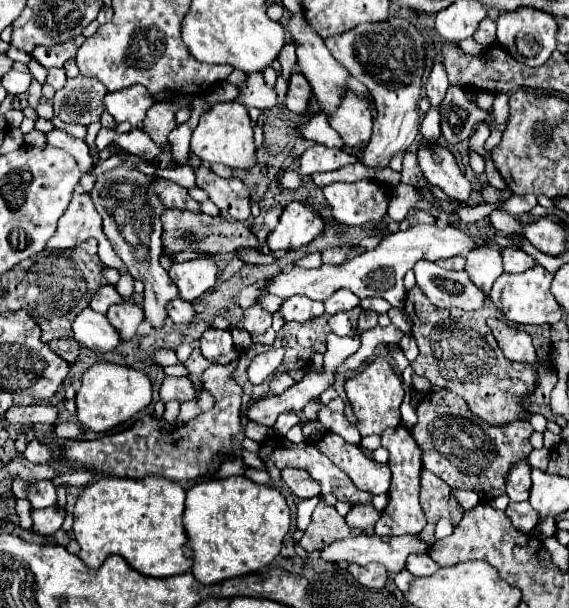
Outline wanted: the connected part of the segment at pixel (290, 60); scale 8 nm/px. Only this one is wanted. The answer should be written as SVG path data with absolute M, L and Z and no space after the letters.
M289 42L282 49L279 55L279 62L282 64L282 76L287 80L291 76L293 70L294 72L297 71L298 73L301 72L299 66L297 65L295 47L293 47L293 42Z

